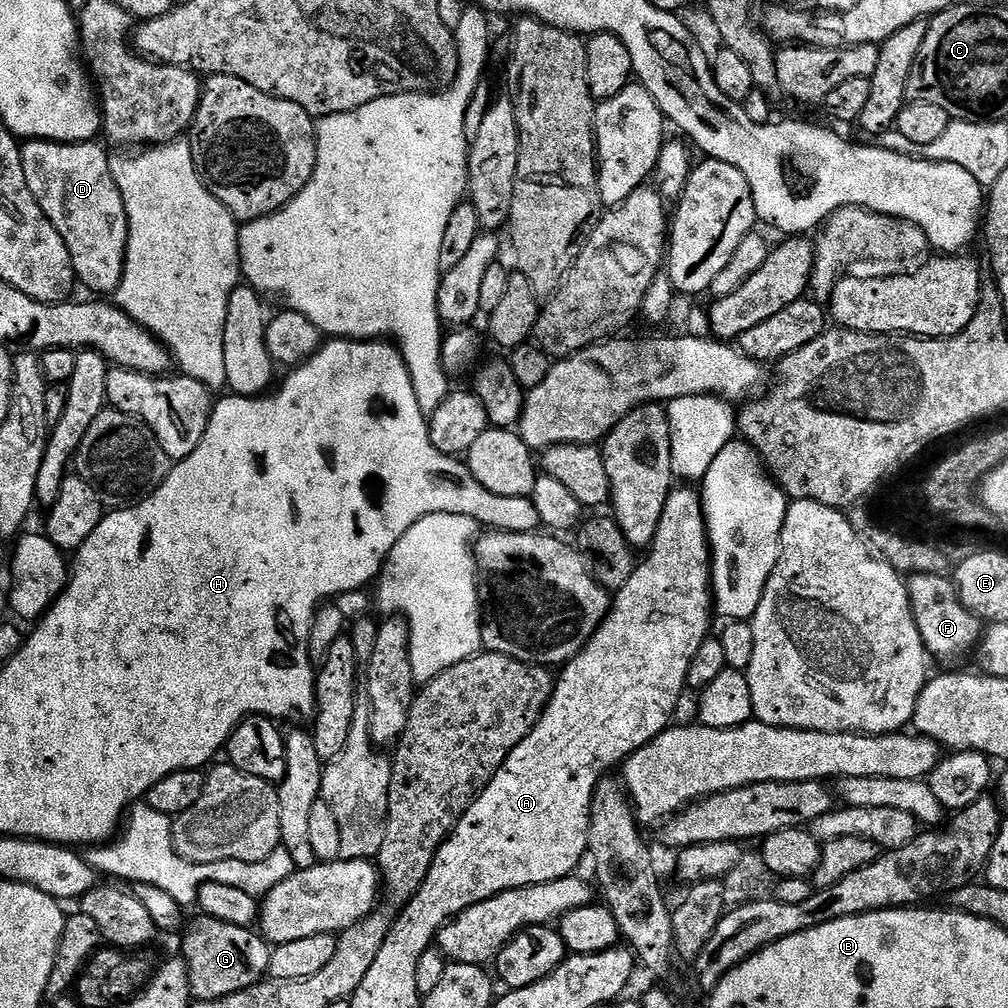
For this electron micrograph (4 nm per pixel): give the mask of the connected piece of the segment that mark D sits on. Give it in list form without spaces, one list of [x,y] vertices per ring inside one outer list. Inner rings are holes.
[[[30,140],[20,149],[22,170],[26,174],[26,186],[30,186],[30,194],[42,206],[42,214],[54,222],[54,230],[62,234],[62,242],[66,242],[66,250],[70,250],[72,265],[76,271],[76,279],[85,284],[92,292],[115,293],[122,282],[126,250],[128,249],[128,219],[126,206],[122,202],[122,194],[112,177],[108,165],[109,153],[99,148],[99,143],[57,144],[55,140]]]

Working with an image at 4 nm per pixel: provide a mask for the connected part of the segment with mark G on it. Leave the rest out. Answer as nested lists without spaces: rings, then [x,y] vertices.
[[[203,914],[197,917],[193,924],[191,921],[187,925],[182,936],[182,958],[188,963],[190,986],[196,1000],[226,998],[226,994],[234,994],[234,990],[246,990],[246,986],[254,986],[268,976],[272,948],[259,931],[234,926]]]

